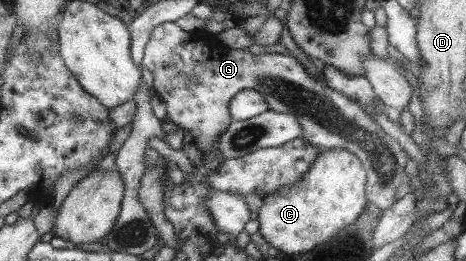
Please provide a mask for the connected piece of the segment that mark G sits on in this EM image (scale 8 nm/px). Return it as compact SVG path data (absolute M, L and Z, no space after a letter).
M164 22L156 27L149 42L145 45L142 65L146 67L153 78L154 94L166 103L166 115L162 122L174 122L183 130L190 130L194 144L200 151L209 151L218 135L230 126L231 115L229 103L242 90L260 92L270 106L269 110L282 114L292 114L302 125L300 137L319 146L323 150L342 148L355 154L361 161L366 172L366 196L368 200L382 211L388 210L397 200L398 186L403 184L406 164L409 155L402 149L400 143L390 137L360 106L352 103L342 93L330 89L326 83L310 78L301 63L292 56L284 54L260 54L253 56L244 49L228 49L217 43L217 38L204 30L186 32L174 22Z

